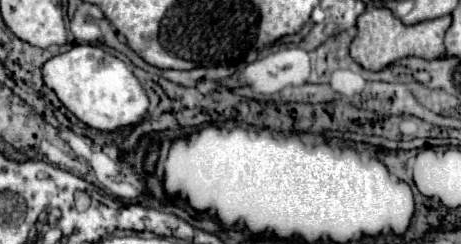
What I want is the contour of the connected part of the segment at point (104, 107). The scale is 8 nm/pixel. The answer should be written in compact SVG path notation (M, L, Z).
M77 44L71 50L49 58L41 72L45 84L57 94L61 104L91 128L107 132L117 130L141 122L147 112L149 100L135 74L123 60L97 44Z

